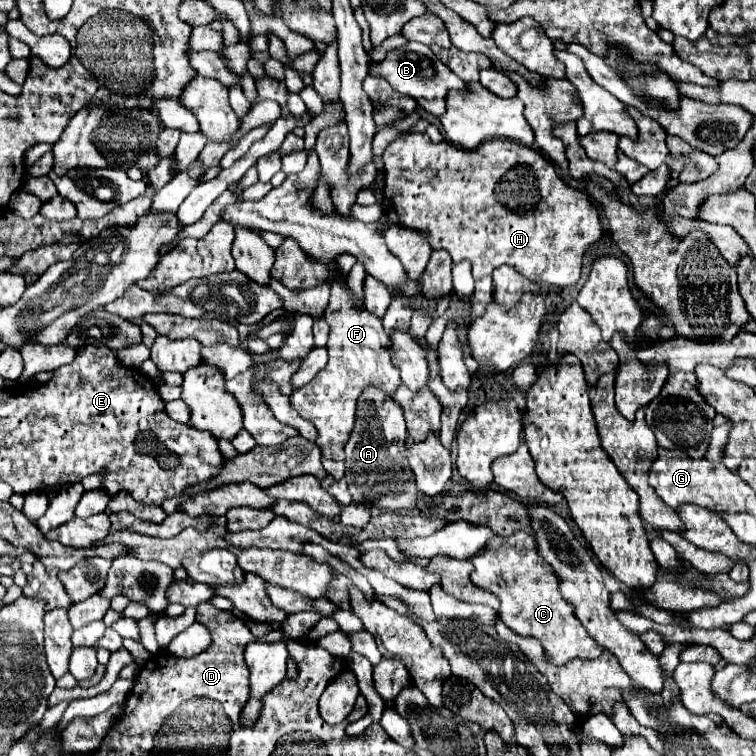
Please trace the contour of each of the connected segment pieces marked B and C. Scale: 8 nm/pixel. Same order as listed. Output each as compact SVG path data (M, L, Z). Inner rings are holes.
M415 41L391 49L383 61L371 61L369 75L381 77L395 91L411 95L425 113L435 115L435 117L445 111L445 93L449 89L465 89L465 83L449 67L441 65L441 61L437 61L437 57L433 55L433 51L427 45L415 43Z
M517 531L511 537L495 535L487 547L477 553L473 559L471 581L493 595L499 597L499 617L519 635L531 635L541 641L547 657L553 663L563 665L565 661L577 659L595 659L603 653L603 647L593 641L587 629L573 617L573 609L561 601L557 593L557 581L553 577L553 569L549 563L541 561L537 553L533 553L533 537L525 531Z

